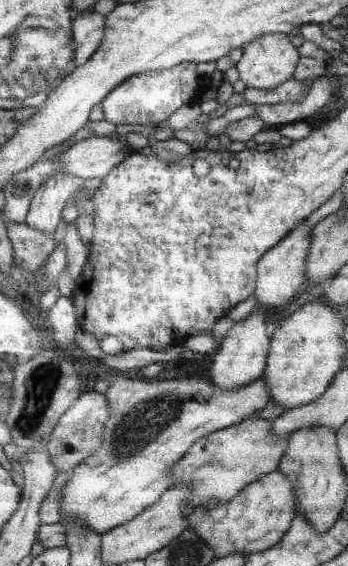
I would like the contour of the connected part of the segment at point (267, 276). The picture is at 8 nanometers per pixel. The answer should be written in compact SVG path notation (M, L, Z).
M307 220L295 227L285 239L277 246L259 259L258 264L258 286L255 287L255 298L257 305L261 308L274 308L286 306L294 296L303 292L306 284L307 262L310 260L310 250L312 246L311 235L314 229L307 225Z

